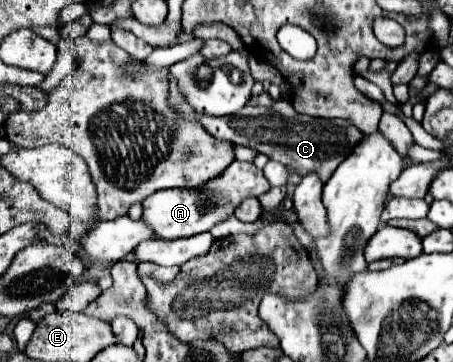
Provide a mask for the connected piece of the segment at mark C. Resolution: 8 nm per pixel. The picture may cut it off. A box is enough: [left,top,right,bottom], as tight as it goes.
[199,100,361,182]

